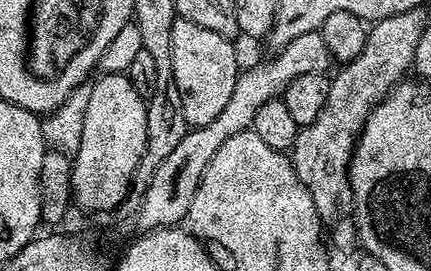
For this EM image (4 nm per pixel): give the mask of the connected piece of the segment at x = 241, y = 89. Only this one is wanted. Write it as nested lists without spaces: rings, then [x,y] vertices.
[[[320,30],[295,36],[291,44],[280,47],[274,54],[277,54],[274,58],[257,62],[250,70],[242,69],[235,80],[235,88],[227,99],[227,105],[219,111],[219,116],[215,116],[211,124],[189,129],[183,140],[179,140],[179,145],[167,155],[167,160],[163,160],[163,164],[155,168],[155,176],[151,176],[151,184],[147,184],[143,204],[135,219],[136,225],[142,226],[142,231],[180,227],[189,217],[191,200],[195,200],[203,172],[207,172],[211,156],[215,156],[215,152],[223,148],[223,140],[231,140],[231,136],[239,136],[239,132],[250,129],[255,120],[255,112],[259,112],[259,108],[263,108],[267,100],[282,97],[291,80],[308,74],[325,74],[328,66],[334,65],[327,40],[323,40]]]

